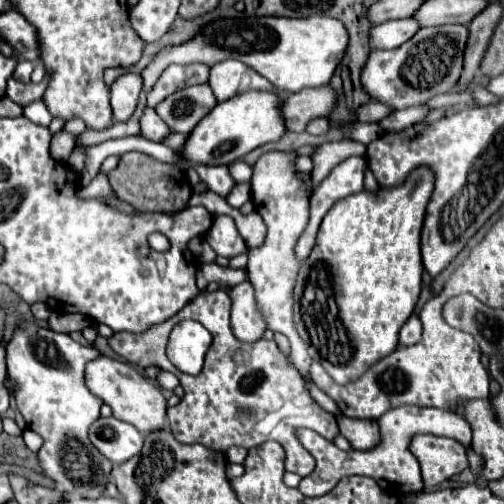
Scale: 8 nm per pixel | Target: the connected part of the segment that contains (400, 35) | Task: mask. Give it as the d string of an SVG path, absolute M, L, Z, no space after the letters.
M412 18L390 20L370 28L368 44L378 50L392 50L402 46L406 40L410 40L416 34L416 30L418 30L418 24Z

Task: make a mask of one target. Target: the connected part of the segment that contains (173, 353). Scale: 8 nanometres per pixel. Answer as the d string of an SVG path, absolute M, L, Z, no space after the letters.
M186 320L174 326L166 352L178 370L198 374L208 346L210 346L210 334L198 322Z

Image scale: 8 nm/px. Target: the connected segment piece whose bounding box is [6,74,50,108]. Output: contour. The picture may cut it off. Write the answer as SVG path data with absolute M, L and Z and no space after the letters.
M48 74L40 84L34 84L34 82L30 82L30 84L20 84L20 82L16 82L16 80L12 80L12 78L10 78L10 80L8 80L6 96L8 96L10 100L14 100L18 106L26 108L26 104L36 102L36 100L40 100L40 98L42 98L44 88L46 88L46 84L48 84L49 81L50 76L48 76Z

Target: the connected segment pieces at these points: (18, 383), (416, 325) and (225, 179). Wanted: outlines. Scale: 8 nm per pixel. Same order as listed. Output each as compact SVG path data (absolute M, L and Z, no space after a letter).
M18 320L18 328L6 346L8 380L12 382L16 406L28 428L44 438L38 452L40 466L46 476L58 482L58 490L66 490L78 498L102 496L106 484L112 480L112 462L98 454L88 440L88 426L100 416L102 400L86 388L84 366L98 354L96 348L80 346L68 334L38 328L32 320Z
M412 314L399 332L399 344L402 346L414 345L422 339L422 322L416 314Z
M198 166L196 172L200 180L206 182L210 190L214 190L220 196L226 196L234 186L234 178L230 176L228 166Z

